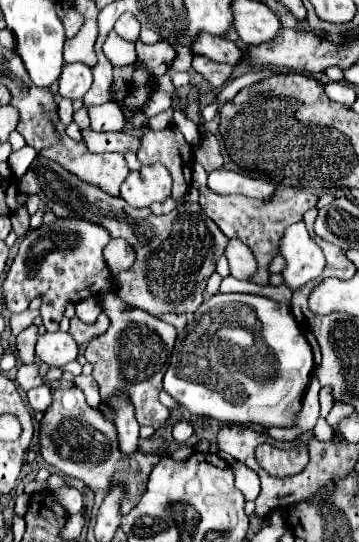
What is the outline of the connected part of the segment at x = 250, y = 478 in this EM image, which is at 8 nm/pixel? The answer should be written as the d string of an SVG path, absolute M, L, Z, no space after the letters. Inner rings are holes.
M234 461L232 467L236 471L236 487L240 491L244 491L246 501L254 501L258 497L258 493L260 493L260 479L258 479L258 475L252 469L248 469L246 465L238 463L238 461Z

